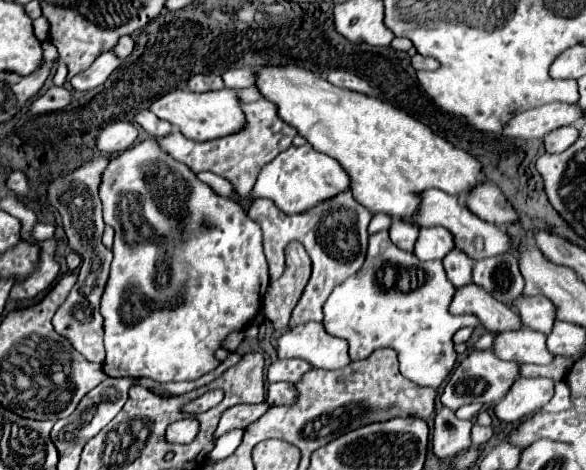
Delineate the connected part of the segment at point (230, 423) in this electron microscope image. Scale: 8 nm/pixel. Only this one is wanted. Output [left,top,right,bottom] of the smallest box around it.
[215,402,269,440]

